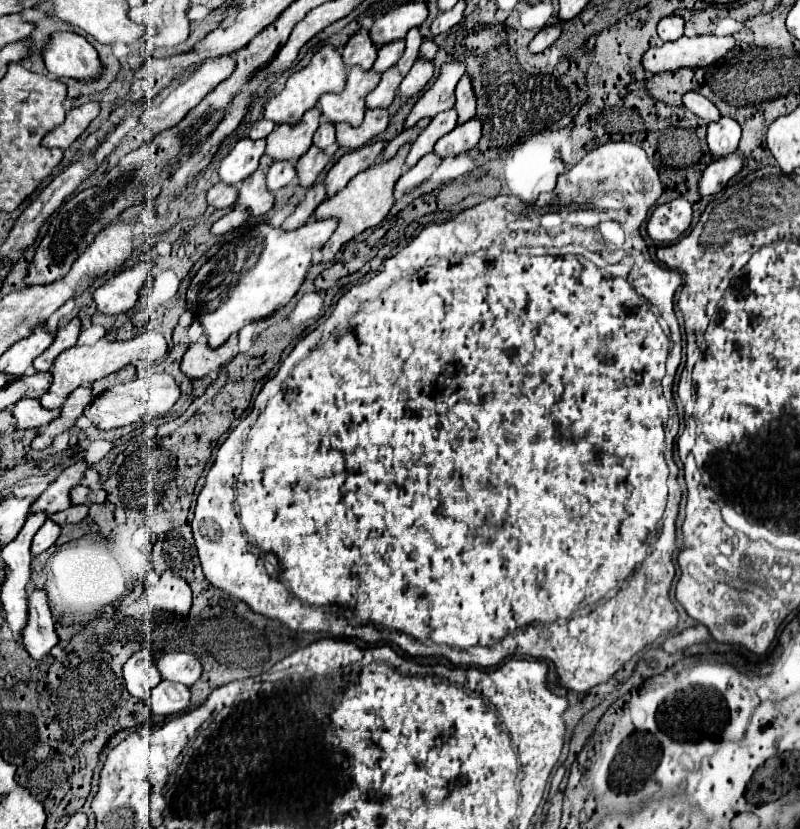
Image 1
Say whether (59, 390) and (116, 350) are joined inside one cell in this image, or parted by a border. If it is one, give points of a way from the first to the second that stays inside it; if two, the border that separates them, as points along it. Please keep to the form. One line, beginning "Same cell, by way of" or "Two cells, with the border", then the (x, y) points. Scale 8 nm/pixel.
Same cell, by way of (74, 380)

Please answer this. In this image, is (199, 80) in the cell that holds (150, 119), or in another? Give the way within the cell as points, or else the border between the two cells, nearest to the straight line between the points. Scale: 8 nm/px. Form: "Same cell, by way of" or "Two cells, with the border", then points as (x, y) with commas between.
Same cell, by way of (175, 102)

